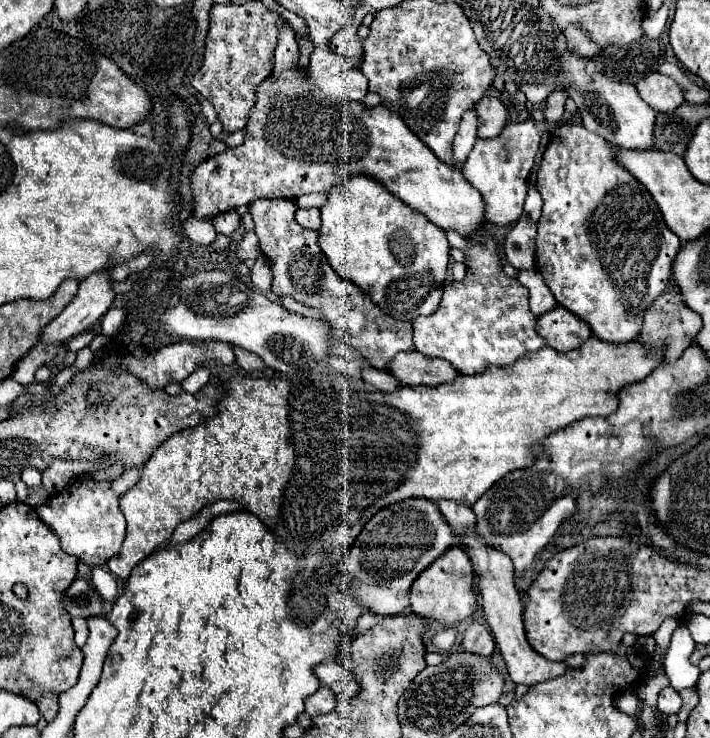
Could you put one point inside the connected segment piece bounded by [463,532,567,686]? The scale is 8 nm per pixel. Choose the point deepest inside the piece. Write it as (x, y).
(501, 602)

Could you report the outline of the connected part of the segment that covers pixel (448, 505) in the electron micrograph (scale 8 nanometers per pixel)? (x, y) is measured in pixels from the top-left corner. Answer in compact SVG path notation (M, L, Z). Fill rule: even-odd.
M441 500L437 502L443 518L447 520L447 524L455 530L455 536L459 538L459 544L461 544L461 534L463 530L473 530L475 528L475 514L469 506L463 506L463 504L457 504L457 502L451 502L451 500Z

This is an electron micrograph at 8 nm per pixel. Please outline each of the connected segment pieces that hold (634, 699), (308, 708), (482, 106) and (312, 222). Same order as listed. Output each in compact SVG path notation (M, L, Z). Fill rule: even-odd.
M625 692L625 694L615 698L615 706L625 714L635 716L639 712L639 708L641 708L641 700L639 700L639 696L635 692Z
M321 686L315 694L311 694L309 698L305 698L305 712L309 716L319 716L319 714L327 714L333 712L337 706L337 696L333 694L333 690Z
M483 96L477 104L475 110L479 114L479 128L477 128L477 138L495 138L501 134L501 130L507 124L507 108L499 98L489 98Z
M299 208L295 212L295 220L305 226L307 230L319 230L321 218L319 218L319 208Z

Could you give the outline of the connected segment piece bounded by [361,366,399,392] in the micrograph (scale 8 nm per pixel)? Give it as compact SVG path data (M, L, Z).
M367 366L367 368L361 370L361 376L363 376L363 380L365 380L367 384L375 386L375 388L381 390L381 392L389 392L389 390L393 390L393 388L399 388L399 384L391 378L391 374L387 374L385 370L379 370L379 368Z

